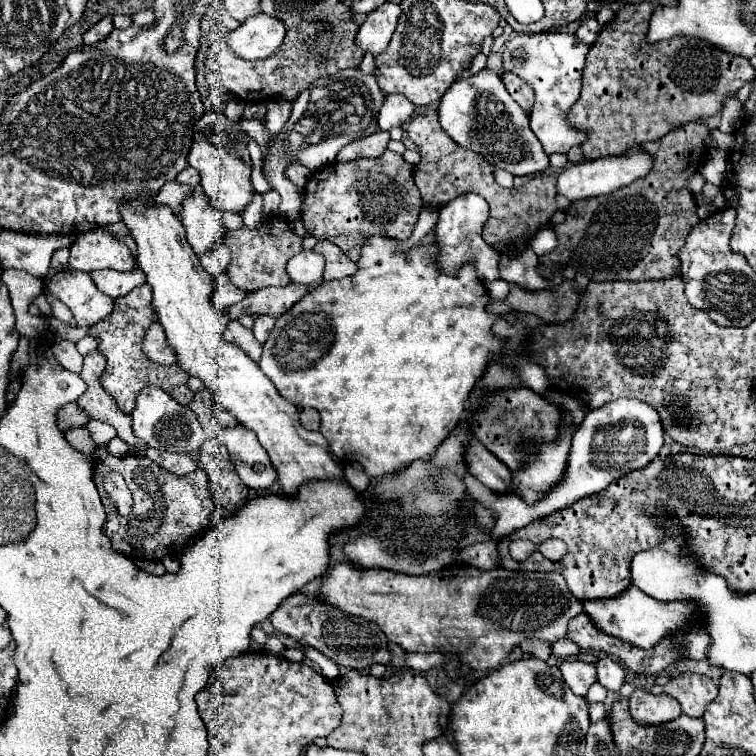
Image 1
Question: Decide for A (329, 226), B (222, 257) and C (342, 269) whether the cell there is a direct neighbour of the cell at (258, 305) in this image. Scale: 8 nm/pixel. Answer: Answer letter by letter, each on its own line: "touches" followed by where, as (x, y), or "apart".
A: apart
B: apart
C: apart

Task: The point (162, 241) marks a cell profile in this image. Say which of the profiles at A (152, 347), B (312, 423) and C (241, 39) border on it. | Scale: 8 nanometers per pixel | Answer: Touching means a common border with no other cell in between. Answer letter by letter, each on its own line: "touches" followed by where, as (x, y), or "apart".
A: touches (167, 341)
B: touches (301, 423)
C: apart

